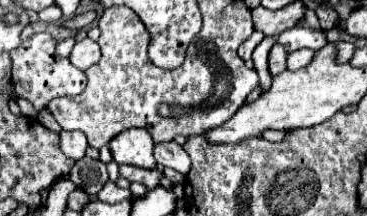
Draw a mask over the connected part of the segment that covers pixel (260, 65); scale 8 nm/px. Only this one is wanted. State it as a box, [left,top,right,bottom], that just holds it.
[253,38,275,90]

